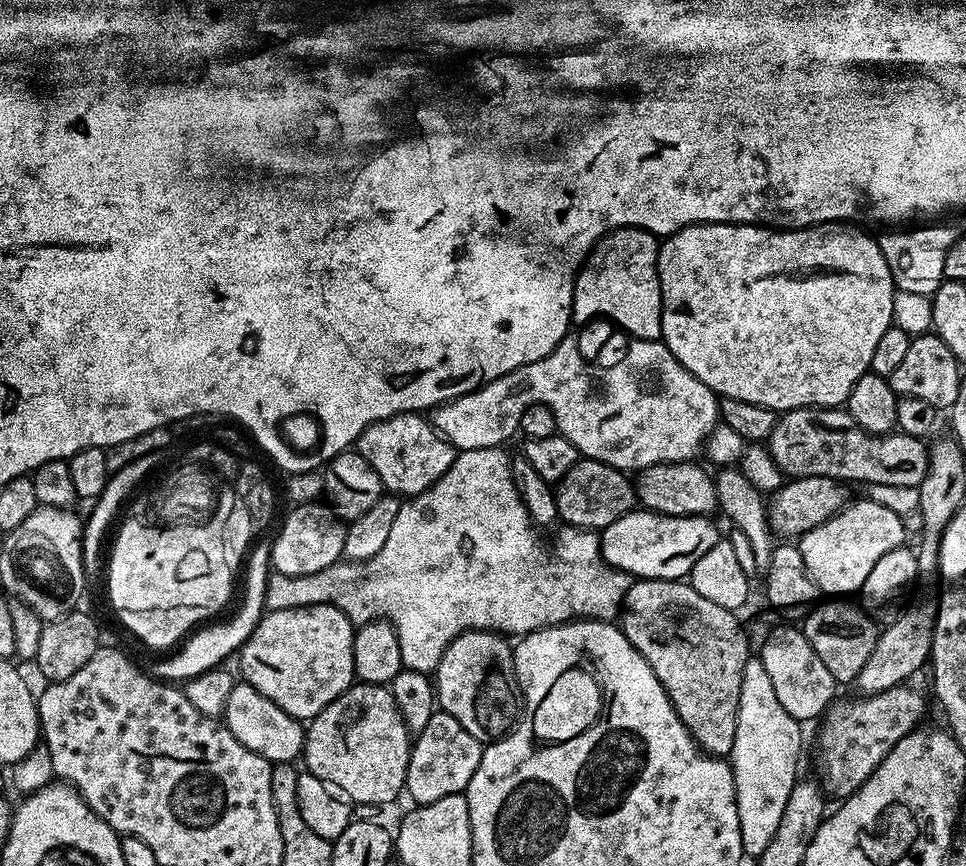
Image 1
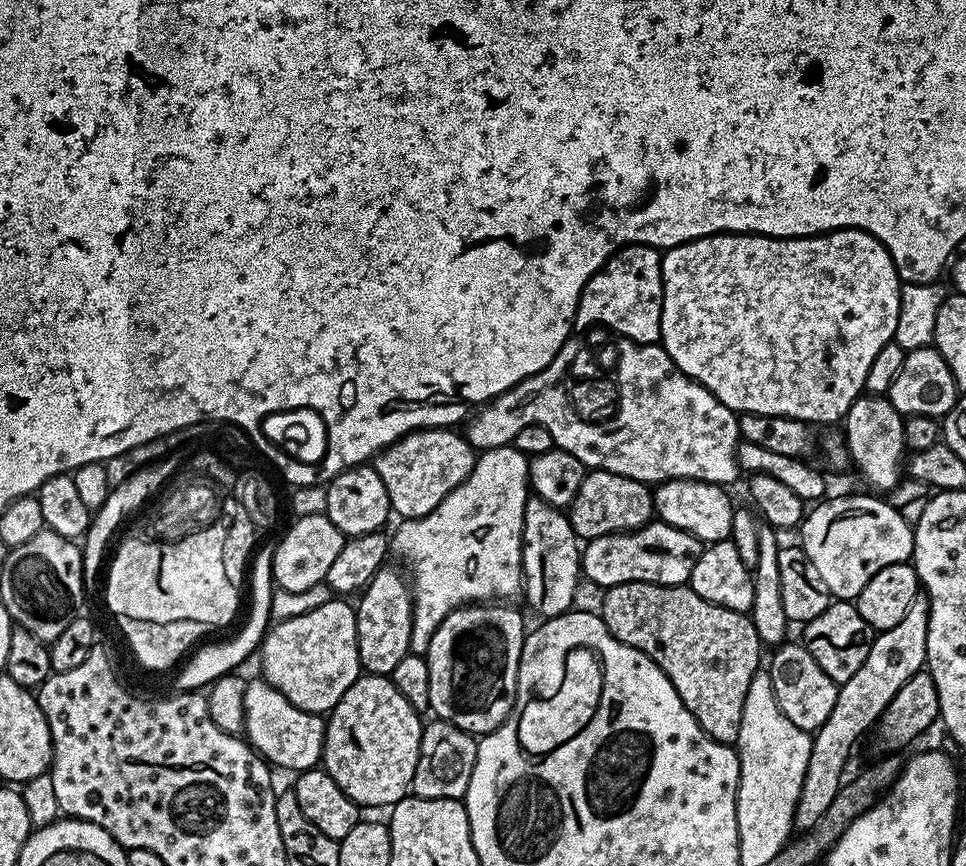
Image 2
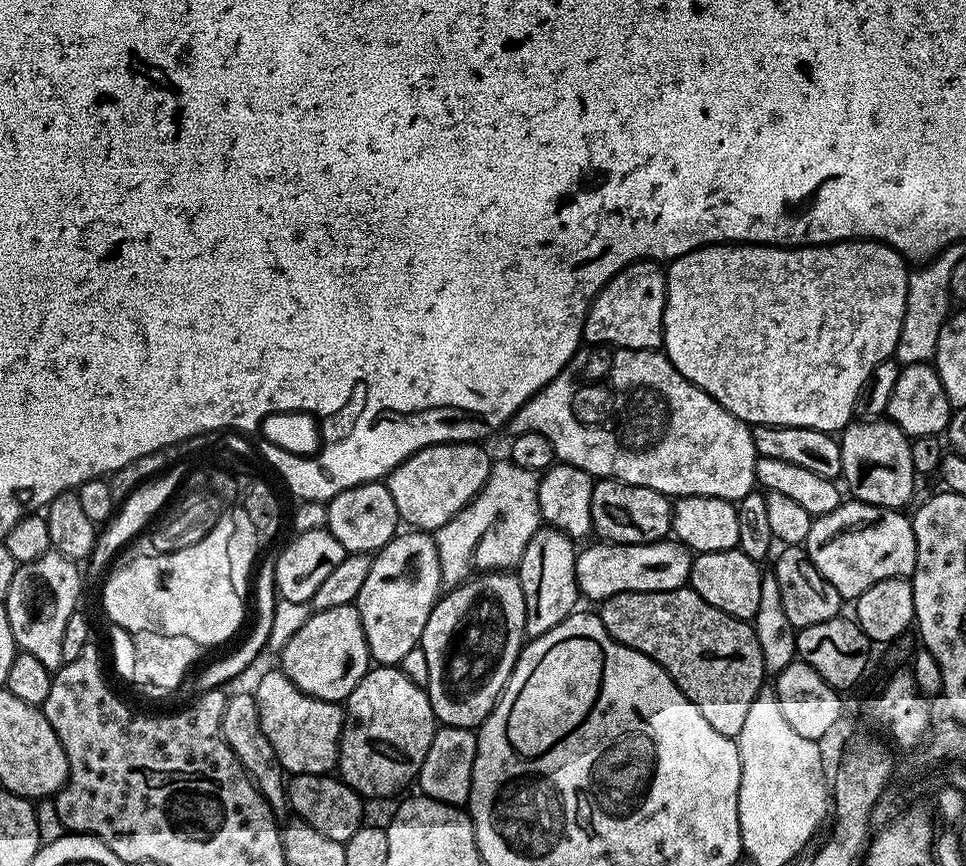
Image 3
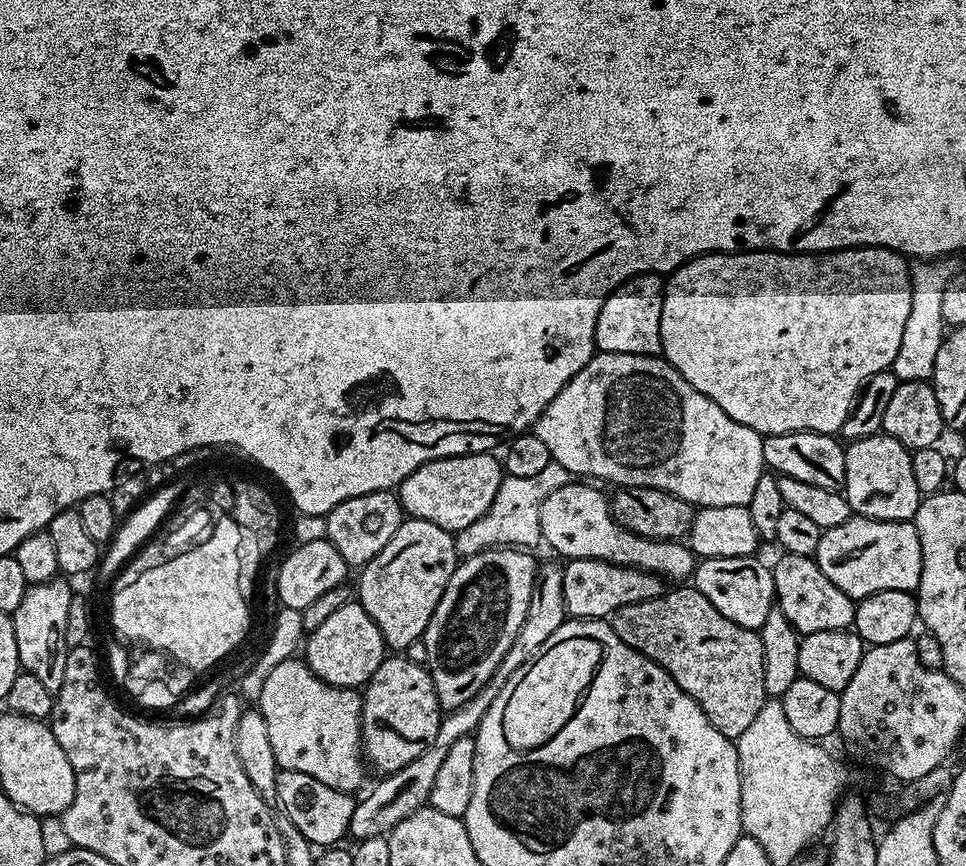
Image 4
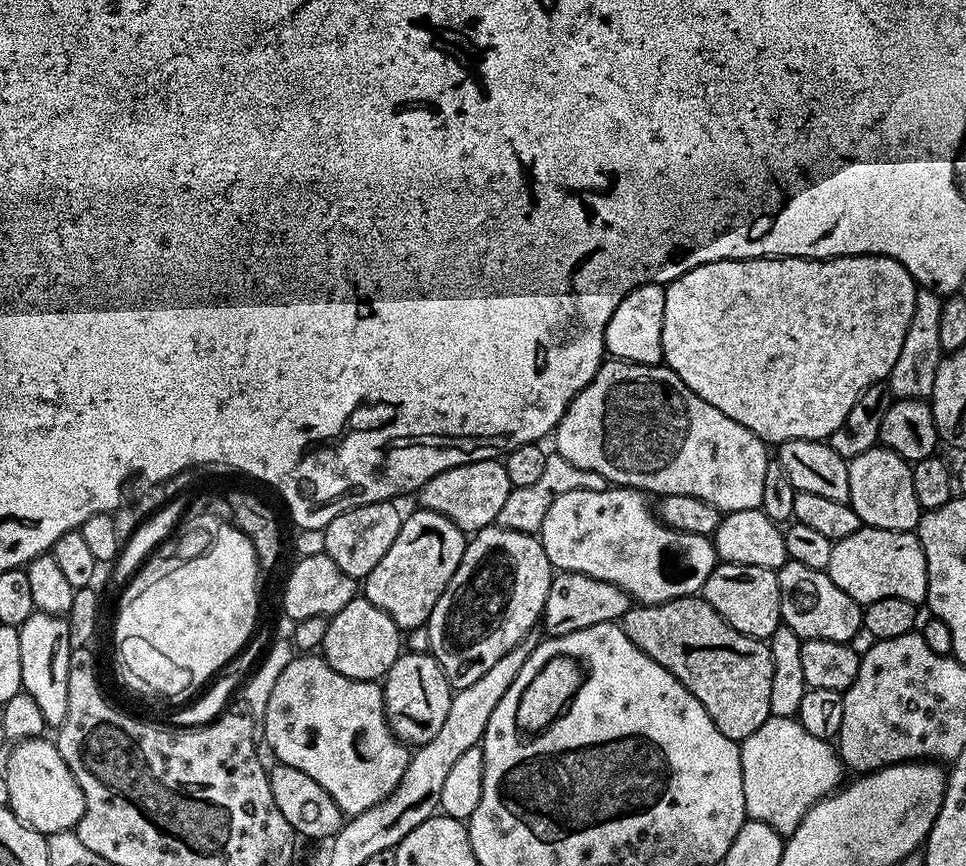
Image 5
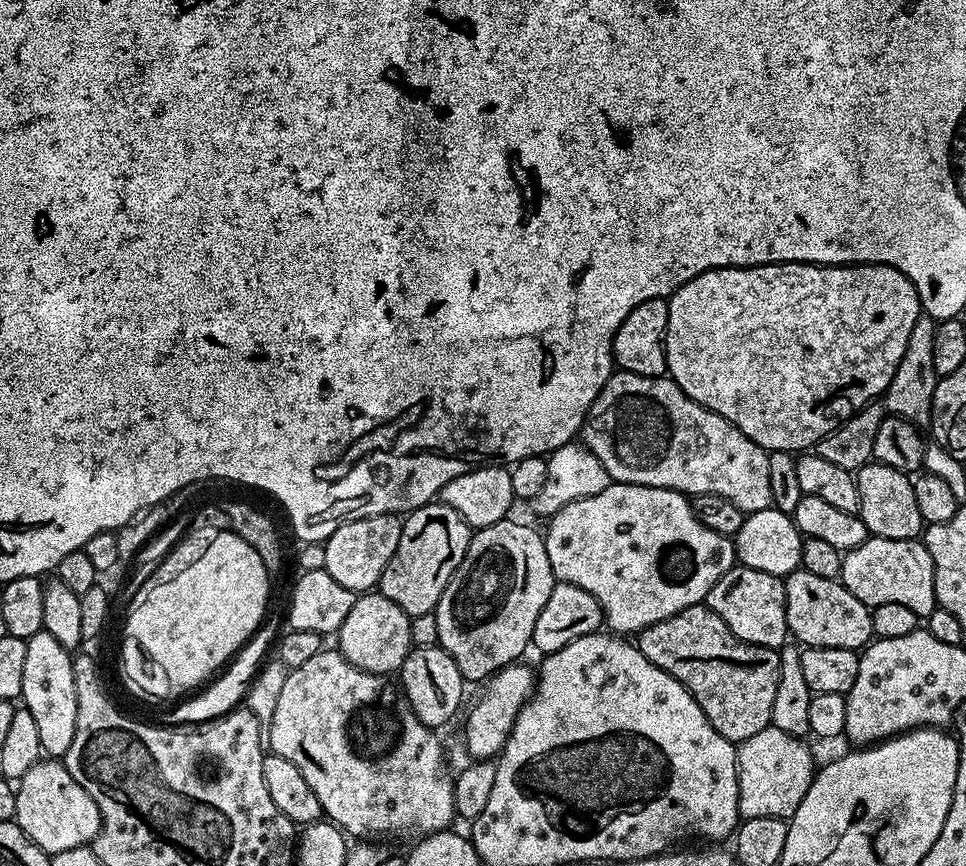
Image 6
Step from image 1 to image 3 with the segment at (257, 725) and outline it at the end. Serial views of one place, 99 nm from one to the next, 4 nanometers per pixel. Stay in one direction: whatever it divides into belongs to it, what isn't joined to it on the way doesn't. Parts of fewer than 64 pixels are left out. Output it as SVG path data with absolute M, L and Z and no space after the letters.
M269 670L259 677L260 680L254 687L254 695L258 702L258 718L262 722L262 731L266 738L270 738L270 744L277 755L277 761L283 771L288 774L314 774L323 776L331 773L337 767L340 755L340 735L344 729L346 712L339 703L331 700L319 700L294 686L286 673L279 670Z

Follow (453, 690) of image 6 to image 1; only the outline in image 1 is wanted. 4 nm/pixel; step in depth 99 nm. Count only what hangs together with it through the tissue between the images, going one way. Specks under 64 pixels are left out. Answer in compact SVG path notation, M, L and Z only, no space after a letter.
M356 682L341 696L334 698L334 702L330 702L330 706L326 706L326 710L319 712L307 725L302 764L309 774L339 790L353 805L388 804L405 791L412 741L413 737L409 735L389 689L383 684Z

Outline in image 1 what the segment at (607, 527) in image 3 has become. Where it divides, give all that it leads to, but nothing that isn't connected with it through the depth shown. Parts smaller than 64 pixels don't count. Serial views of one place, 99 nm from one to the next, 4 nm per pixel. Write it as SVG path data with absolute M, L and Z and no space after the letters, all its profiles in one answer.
M581 458L560 480L555 481L556 515L567 527L603 530L637 507L633 481L606 462Z

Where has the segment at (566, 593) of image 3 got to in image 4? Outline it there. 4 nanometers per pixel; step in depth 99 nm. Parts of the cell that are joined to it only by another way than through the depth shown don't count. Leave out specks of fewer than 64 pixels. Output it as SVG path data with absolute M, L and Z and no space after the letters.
M552 564L546 565L545 568L543 565L539 569L534 594L530 598L530 606L526 610L526 618L522 622L522 630L518 630L518 638L514 642L510 642L510 650L506 650L506 658L502 658L502 662L498 662L498 670L494 670L494 674L486 682L486 686L482 686L482 690L478 690L478 694L474 694L474 698L470 698L470 702L449 711L441 719L438 738L433 747L418 754L418 758L414 758L414 762L410 762L410 766L402 766L402 770L387 773L369 790L368 796L359 797L348 827L348 836L351 839L354 838L353 841L359 842L375 836L383 836L391 832L394 826L398 826L398 822L402 822L402 818L410 818L410 814L414 814L419 808L428 804L430 790L434 788L434 778L438 778L438 769L442 766L442 758L446 758L446 750L450 746L454 746L454 742L458 742L458 738L472 736L475 733L486 710L490 710L490 702L494 702L494 698L498 698L498 694L502 690L502 686L506 686L510 674L514 674L514 670L518 670L518 666L522 666L530 660L540 649L542 642L546 642L546 638L550 638L550 634L554 634L554 630L558 630L558 626L564 624L566 613L562 598L563 577L563 571L559 567L555 568Z

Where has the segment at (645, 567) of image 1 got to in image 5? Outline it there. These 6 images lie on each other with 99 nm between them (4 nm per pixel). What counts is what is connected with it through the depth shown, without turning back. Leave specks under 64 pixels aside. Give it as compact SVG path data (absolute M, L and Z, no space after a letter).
M557 571L550 582L550 594L546 594L542 628L548 636L574 634L574 630L586 630L586 626L611 624L623 621L634 601L618 586L602 582L577 572Z

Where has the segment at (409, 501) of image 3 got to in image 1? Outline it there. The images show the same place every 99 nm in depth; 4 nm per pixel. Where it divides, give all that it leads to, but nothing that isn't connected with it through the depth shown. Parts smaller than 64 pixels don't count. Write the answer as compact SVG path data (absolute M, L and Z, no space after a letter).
M403 412L374 422L362 430L354 448L374 466L374 474L378 474L385 489L397 498L411 498L432 488L434 482L450 470L457 453L452 443L432 427L431 419L415 412Z

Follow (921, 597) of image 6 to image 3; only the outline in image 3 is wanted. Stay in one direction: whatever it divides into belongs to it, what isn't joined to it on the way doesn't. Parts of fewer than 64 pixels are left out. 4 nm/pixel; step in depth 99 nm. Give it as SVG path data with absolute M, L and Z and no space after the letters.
M861 500L841 502L830 514L817 516L806 541L816 569L845 601L855 601L870 586L895 576L911 577L916 569L916 543L911 519L895 508L879 508Z

